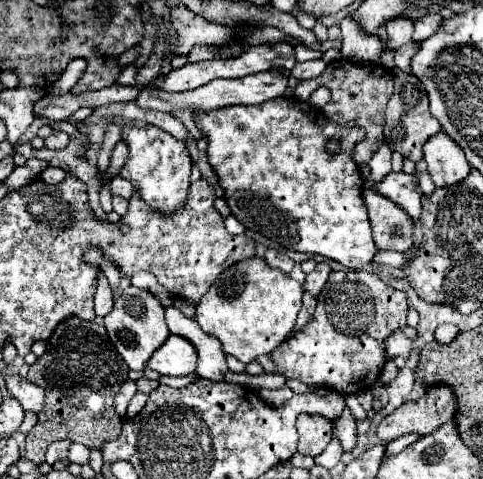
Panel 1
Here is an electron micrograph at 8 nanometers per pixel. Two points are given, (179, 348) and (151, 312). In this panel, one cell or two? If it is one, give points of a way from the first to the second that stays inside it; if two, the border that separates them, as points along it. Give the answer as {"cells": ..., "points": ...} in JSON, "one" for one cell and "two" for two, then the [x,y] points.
{"cells":"two","points":[[146,368],[146,363],[154,354],[154,351],[157,351],[158,347],[161,347],[171,334]]}

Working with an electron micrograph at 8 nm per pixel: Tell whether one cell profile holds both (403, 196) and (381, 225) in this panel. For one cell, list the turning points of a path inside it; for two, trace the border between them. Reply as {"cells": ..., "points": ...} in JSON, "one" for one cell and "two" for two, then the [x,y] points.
{"cells":"two","points":[[373,187],[382,195],[397,203],[402,209],[405,209],[413,219],[413,222]]}

